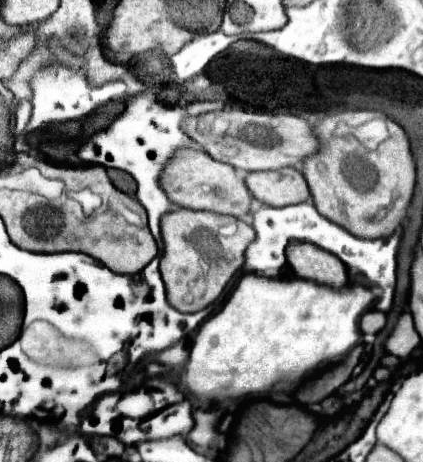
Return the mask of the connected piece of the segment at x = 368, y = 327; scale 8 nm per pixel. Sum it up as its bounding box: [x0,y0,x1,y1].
[360,309,386,333]

